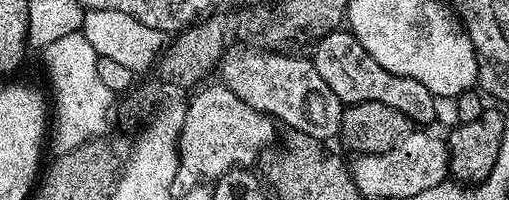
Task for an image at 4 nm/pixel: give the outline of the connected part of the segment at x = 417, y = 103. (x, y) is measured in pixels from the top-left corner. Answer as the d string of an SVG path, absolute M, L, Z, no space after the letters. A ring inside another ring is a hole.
M350 29L330 30L324 38L318 39L314 46L313 61L317 72L344 104L353 102L389 104L389 108L397 108L397 112L404 114L412 124L419 125L420 122L423 125L420 127L427 128L430 127L427 125L435 122L433 112L435 94L429 92L425 84L417 84L417 80L409 80L409 76L397 76L381 68L381 64L377 64L377 60L373 60L373 56L369 56L369 52L361 48L357 36L352 34Z

